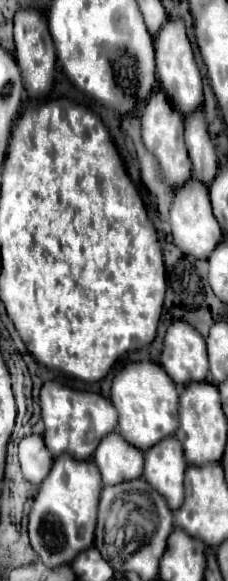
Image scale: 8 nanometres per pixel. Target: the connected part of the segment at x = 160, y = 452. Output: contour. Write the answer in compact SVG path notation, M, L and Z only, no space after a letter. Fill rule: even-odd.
M175 438L155 444L155 448L145 452L143 478L155 488L175 512L183 504L183 474L185 474L183 448Z

